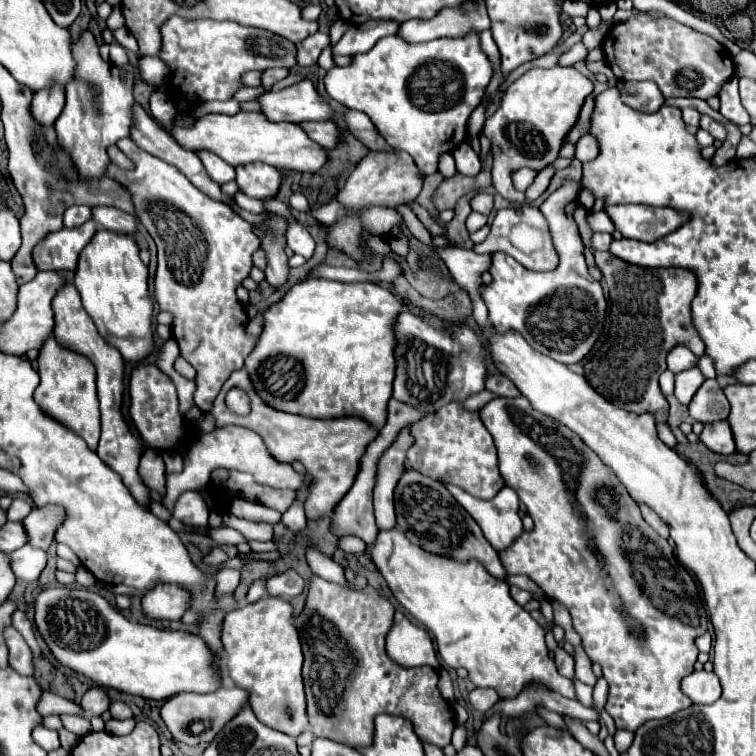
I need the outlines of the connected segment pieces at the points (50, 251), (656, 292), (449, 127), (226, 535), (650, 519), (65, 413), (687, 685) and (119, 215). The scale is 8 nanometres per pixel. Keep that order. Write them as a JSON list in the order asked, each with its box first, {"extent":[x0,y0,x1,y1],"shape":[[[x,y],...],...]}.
[{"extent":[33,220,97,270],"shape":[[[87,220],[83,226],[77,228],[61,228],[59,232],[47,234],[33,250],[33,262],[39,270],[75,270],[79,252],[89,244],[97,230],[97,224],[93,220]]]},{"extent":[583,252,705,450],"shape":[[[595,252],[595,264],[603,272],[609,292],[609,318],[613,330],[607,340],[583,366],[589,384],[615,406],[635,412],[653,414],[657,436],[667,448],[677,450],[677,440],[667,424],[669,404],[659,390],[659,374],[665,372],[667,354],[683,344],[697,356],[703,356],[705,346],[691,324],[691,300],[697,292],[697,278],[683,268],[643,268],[629,264],[611,252]]]},{"extent":[325,32,491,174],"shape":[[[475,32],[465,38],[437,38],[419,44],[411,44],[401,36],[385,36],[369,52],[353,56],[349,66],[331,68],[325,76],[325,88],[333,100],[365,112],[387,144],[409,152],[423,174],[435,174],[441,154],[467,140],[467,120],[479,106],[491,74],[491,62],[479,48],[479,36]]]},{"extent":[209,524,245,546],"shape":[[[221,524],[218,528],[210,527],[209,536],[211,536],[217,544],[227,544],[227,546],[235,546],[235,542],[245,542],[245,538],[243,538],[237,530],[233,530],[233,528],[225,526],[225,524]]]},{"extent":[641,504,669,538],"shape":[[[641,504],[641,514],[643,514],[643,518],[645,518],[645,522],[659,534],[659,536],[663,536],[663,538],[669,538],[669,528],[659,520],[659,516],[651,510],[651,508],[647,508],[645,504]]]},{"extent":[35,334,99,448],"shape":[[[51,334],[41,350],[39,350],[39,376],[41,384],[35,390],[35,402],[55,420],[69,426],[75,434],[79,434],[89,448],[97,448],[99,442],[99,400],[97,400],[97,384],[95,384],[95,368],[93,364],[77,352],[61,346]]]},{"extent":[681,670,721,704],"shape":[[[699,670],[683,678],[681,690],[695,702],[695,704],[713,704],[721,696],[719,678],[715,672]]]},{"extent":[91,206,137,234],"shape":[[[95,206],[91,208],[93,220],[107,230],[113,232],[125,232],[125,234],[133,234],[137,230],[137,222],[135,216],[119,210],[119,208],[111,208],[111,206]]]}]

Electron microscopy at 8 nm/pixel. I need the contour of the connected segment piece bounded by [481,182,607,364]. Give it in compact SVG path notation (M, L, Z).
M565 182L539 206L549 224L549 232L559 254L559 266L551 272L533 272L523 268L523 264L505 252L495 252L489 270L493 282L481 288L483 300L489 308L489 320L499 328L499 332L517 330L537 352L563 364L581 362L589 354L603 330L607 308L601 284L587 272L583 242L573 220L573 210L579 204L579 190L579 184Z

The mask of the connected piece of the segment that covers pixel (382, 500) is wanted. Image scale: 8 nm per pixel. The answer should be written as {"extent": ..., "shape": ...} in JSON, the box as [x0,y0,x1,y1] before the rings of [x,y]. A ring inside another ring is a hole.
{"extent":[375,428,411,530],"shape":[[[403,428],[393,442],[393,446],[381,456],[379,460],[379,472],[377,472],[377,484],[375,484],[375,520],[379,530],[391,530],[395,528],[395,510],[393,510],[393,490],[403,474],[403,462],[405,452],[411,446],[411,434],[409,428]]]}

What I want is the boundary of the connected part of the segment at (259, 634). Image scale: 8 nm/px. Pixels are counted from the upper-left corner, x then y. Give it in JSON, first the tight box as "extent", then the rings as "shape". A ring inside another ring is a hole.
{"extent":[223,596,309,736],"shape":[[[269,596],[255,604],[227,612],[227,616],[223,620],[223,648],[227,654],[229,678],[239,688],[249,692],[251,708],[253,708],[255,716],[273,730],[285,732],[289,736],[299,736],[303,730],[309,728],[309,720],[307,720],[307,702],[305,702],[303,678],[301,678],[303,654],[301,654],[299,634],[291,620],[291,612],[293,612],[291,604],[285,602],[283,598],[275,598],[275,596]]]}

